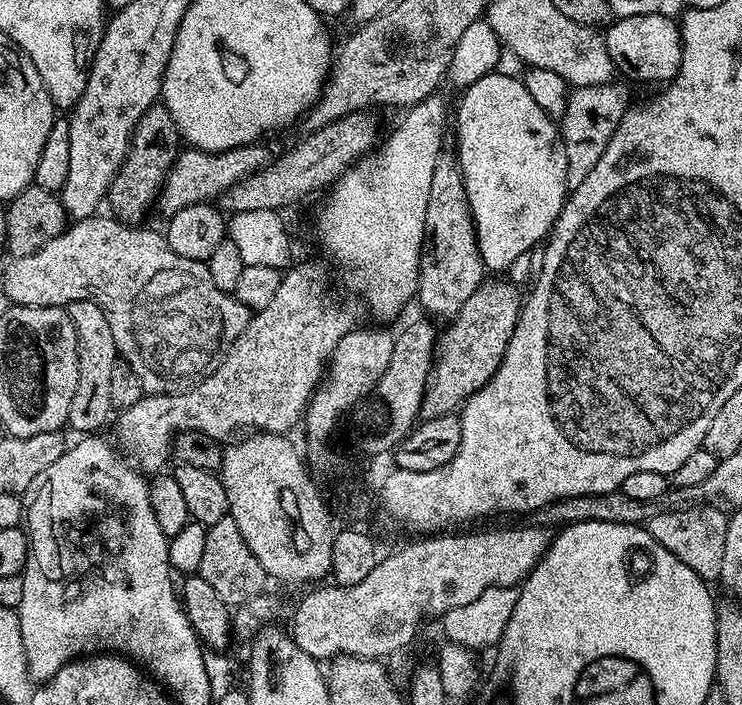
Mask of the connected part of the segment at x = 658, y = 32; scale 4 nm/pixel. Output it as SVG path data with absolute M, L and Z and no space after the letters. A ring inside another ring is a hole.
M638 14L613 19L603 33L604 45L612 59L612 67L617 73L632 80L645 80L652 84L655 80L671 82L678 74L684 38L681 25L670 16L662 14Z

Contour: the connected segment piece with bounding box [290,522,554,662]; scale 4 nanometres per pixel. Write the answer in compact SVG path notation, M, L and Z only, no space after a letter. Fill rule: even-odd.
M531 522L525 523L525 528L492 528L489 530L489 532L464 532L461 534L461 536L448 536L452 534L432 534L429 535L427 538L416 538L413 540L416 540L413 542L413 544L408 544L405 546L405 548L400 548L397 550L396 553L393 554L393 556L388 556L385 558L377 559L376 565L374 566L374 570L370 570L369 576L367 578L362 578L362 582L358 582L358 586L350 586L349 588L338 588L335 586L329 586L329 588L318 588L322 586L316 586L313 588L316 588L313 590L313 592L308 593L306 596L302 597L300 601L296 604L296 613L292 616L292 628L290 627L290 635L292 637L292 641L295 642L298 646L302 646L302 650L306 650L306 654L310 654L314 657L314 659L317 660L317 662L328 662L331 661L333 658L342 655L342 656L356 656L360 660L380 660L381 658L385 658L384 656L388 656L391 654L391 652L396 652L399 650L399 648L404 648L407 646L408 643L411 642L412 639L416 636L416 627L420 624L420 619L423 618L423 616L436 616L436 618L443 617L444 613L449 612L450 610L454 610L458 606L466 606L466 602L474 602L474 598L478 598L478 594L482 594L485 592L488 588L516 588L517 585L519 585L525 578L528 577L528 575L531 574L531 572L534 570L534 566L536 563L538 563L541 558L544 556L545 550L548 549L549 544L552 543L552 538L554 535L553 529L551 527L549 528L542 528L539 524L533 524Z

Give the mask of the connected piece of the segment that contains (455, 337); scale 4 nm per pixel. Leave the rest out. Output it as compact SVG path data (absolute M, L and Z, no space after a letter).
M504 278L485 279L478 290L466 298L460 313L449 323L452 325L439 337L438 355L420 403L420 420L455 413L498 370L522 307L519 290L510 281L500 279Z

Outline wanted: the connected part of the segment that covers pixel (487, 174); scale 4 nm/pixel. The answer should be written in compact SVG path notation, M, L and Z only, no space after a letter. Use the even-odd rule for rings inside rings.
M497 70L487 74L477 75L477 80L469 86L464 92L464 97L460 100L460 105L456 108L456 116L454 112L454 124L456 120L456 145L454 151L460 162L462 170L462 178L466 186L466 198L470 202L470 210L474 218L474 226L476 227L476 245L480 251L480 256L484 260L485 269L500 274L503 268L508 268L515 262L519 256L524 256L536 243L543 241L545 237L551 233L552 227L556 224L560 211L564 209L564 202L568 199L570 191L566 180L566 146L561 136L561 129L558 127L557 121L546 114L546 110L542 110L542 106L538 106L538 102L534 102L534 98L530 94L530 90L526 90L523 79L512 76L503 76L503 71Z

